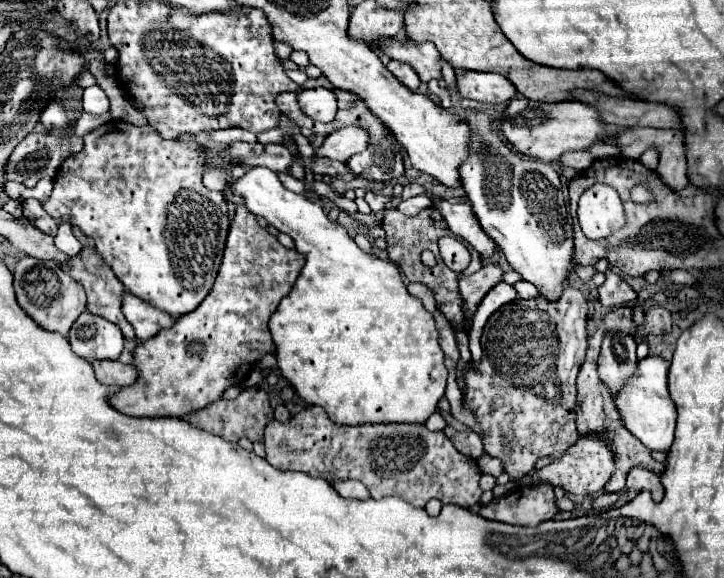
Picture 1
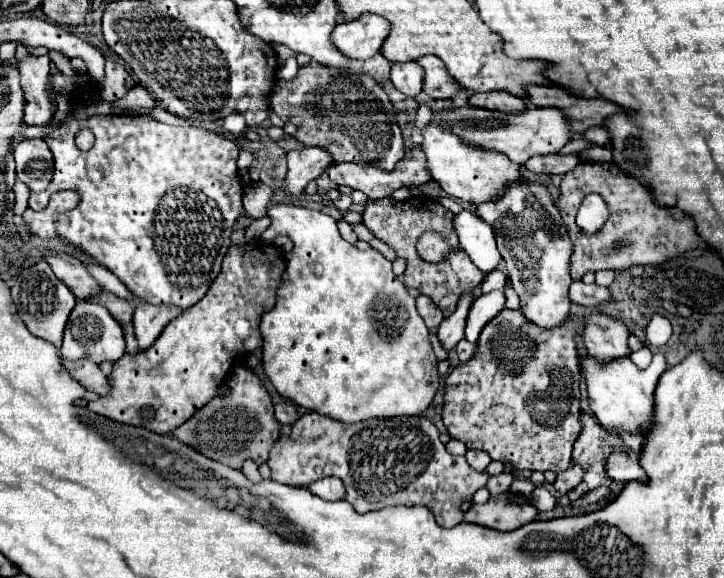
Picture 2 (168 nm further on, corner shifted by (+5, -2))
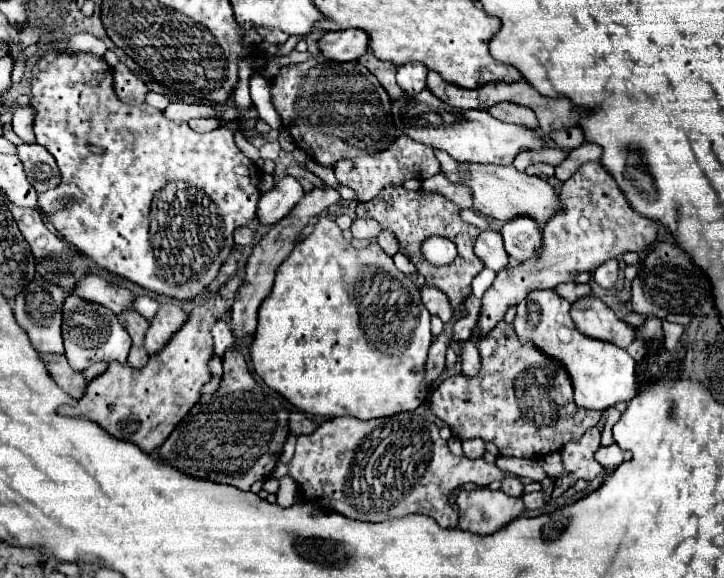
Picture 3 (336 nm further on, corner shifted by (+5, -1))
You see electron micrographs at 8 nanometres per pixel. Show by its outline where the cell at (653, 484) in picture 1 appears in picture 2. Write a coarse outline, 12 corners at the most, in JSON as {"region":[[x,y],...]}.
{"region":[[632,450],[612,454],[608,476],[620,484],[648,482]]}

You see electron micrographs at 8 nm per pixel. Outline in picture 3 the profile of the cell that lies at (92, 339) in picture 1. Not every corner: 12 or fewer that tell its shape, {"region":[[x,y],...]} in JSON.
{"region":[[78,295],[62,307],[66,359],[126,363],[132,339],[116,315]]}

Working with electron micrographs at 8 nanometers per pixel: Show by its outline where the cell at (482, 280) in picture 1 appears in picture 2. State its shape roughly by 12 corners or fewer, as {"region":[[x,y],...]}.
{"region":[[476,288],[460,294],[450,318],[438,328],[438,338],[446,350],[464,338],[468,310]]}

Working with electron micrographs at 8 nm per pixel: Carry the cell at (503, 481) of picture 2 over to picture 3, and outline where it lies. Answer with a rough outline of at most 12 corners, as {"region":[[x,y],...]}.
{"region":[[508,475],[502,491],[522,497],[524,483],[518,477]]}

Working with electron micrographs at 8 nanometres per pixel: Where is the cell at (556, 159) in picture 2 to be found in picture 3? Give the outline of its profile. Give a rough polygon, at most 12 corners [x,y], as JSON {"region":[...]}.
{"region":[[538,163],[530,165],[524,173],[552,177],[554,167]]}

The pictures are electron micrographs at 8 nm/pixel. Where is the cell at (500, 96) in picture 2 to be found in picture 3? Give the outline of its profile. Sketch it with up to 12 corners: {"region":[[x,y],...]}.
{"region":[[494,105],[488,113],[504,123],[540,129],[532,109]]}

